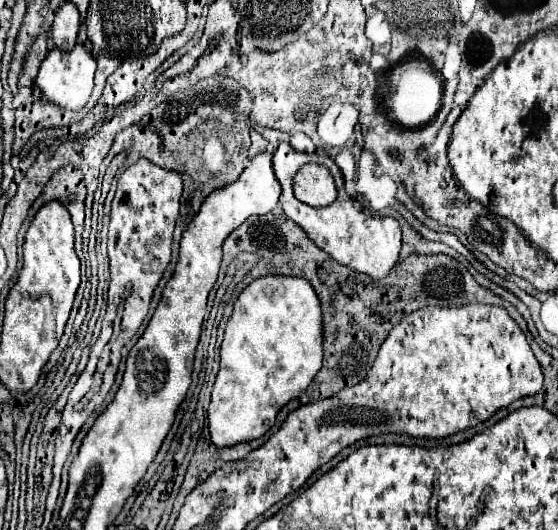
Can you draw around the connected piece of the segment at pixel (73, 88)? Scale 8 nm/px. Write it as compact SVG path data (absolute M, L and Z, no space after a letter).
M76 44L72 50L60 50L60 48L52 48L44 62L40 64L38 76L36 76L36 86L42 90L42 94L58 104L64 110L80 110L94 88L94 72L96 72L96 58L92 56L92 52L88 52L82 44Z

